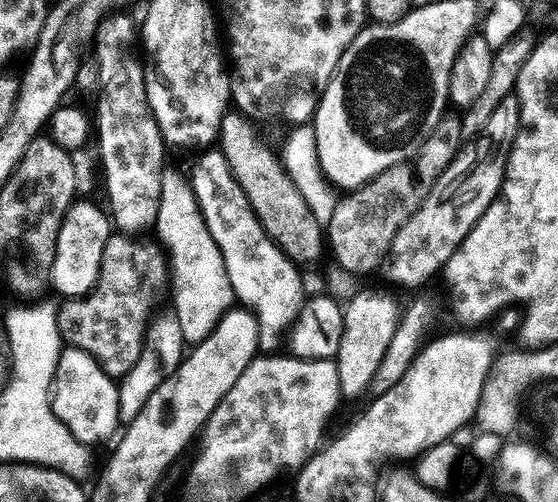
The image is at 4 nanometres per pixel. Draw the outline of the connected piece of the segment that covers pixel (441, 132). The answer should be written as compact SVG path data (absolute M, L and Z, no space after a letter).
M441 123L420 144L415 157L407 163L390 167L360 188L345 192L337 200L332 215L326 221L326 237L329 242L332 240L332 249L341 264L339 266L353 275L368 273L371 269L379 270L402 223L406 223L406 219L410 219L410 215L418 211L442 171L450 167L461 148L461 126Z

